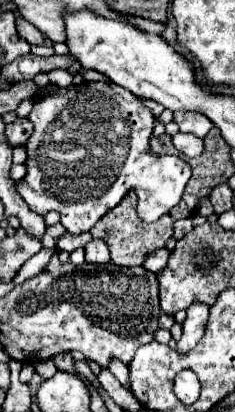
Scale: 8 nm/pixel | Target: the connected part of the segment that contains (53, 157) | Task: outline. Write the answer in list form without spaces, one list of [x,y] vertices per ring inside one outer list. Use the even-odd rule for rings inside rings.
[[[86,82],[66,96],[40,96],[34,100],[34,110],[28,114],[28,120],[34,124],[34,132],[26,142],[26,176],[16,182],[16,192],[30,210],[40,216],[50,210],[60,212],[60,222],[70,234],[88,232],[128,190],[136,190],[137,214],[144,222],[156,222],[182,200],[186,182],[192,176],[188,162],[176,160],[176,156],[156,156],[150,152],[148,142],[156,120],[152,112],[122,86],[114,82]]]

